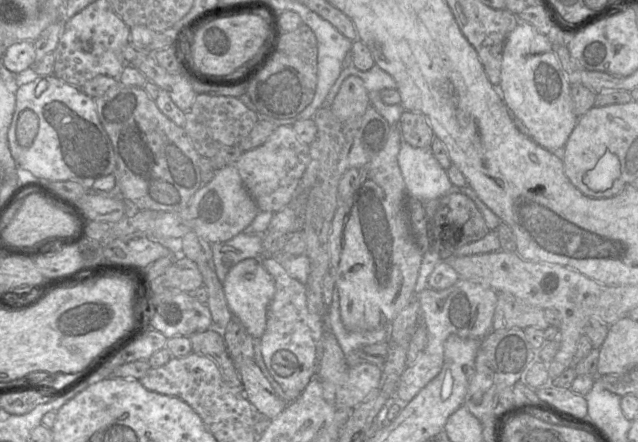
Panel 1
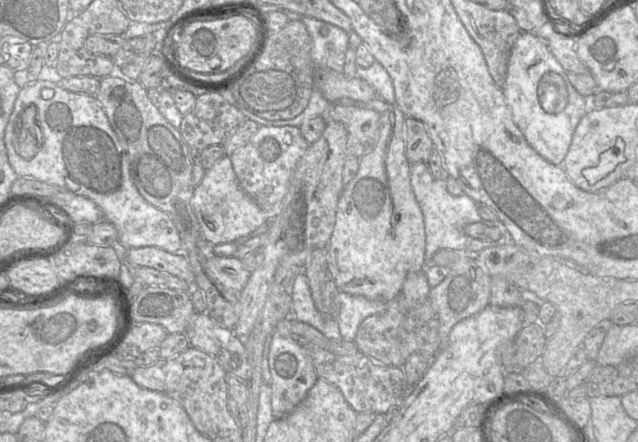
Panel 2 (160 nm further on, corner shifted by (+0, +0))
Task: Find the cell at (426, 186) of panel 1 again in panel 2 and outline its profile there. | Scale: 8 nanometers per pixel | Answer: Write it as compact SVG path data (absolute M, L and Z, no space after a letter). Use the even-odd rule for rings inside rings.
M418 162L410 166L411 186L417 202L422 210L426 233L425 268L434 265L432 258L441 249L463 251L466 249L469 238L464 233L464 227L468 224L480 222L485 225L493 225L484 220L478 213L477 203L467 194L454 196L447 190L444 180L433 177L428 163Z

